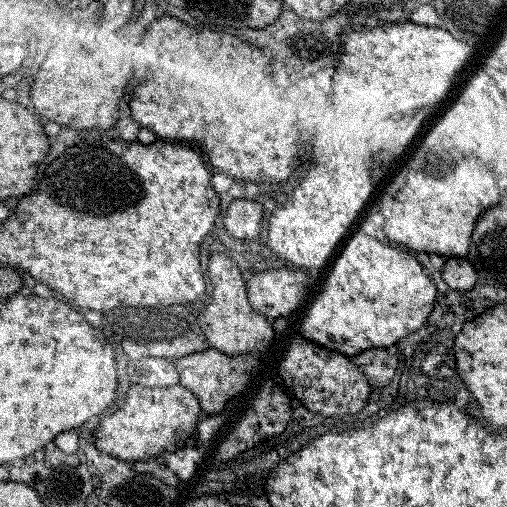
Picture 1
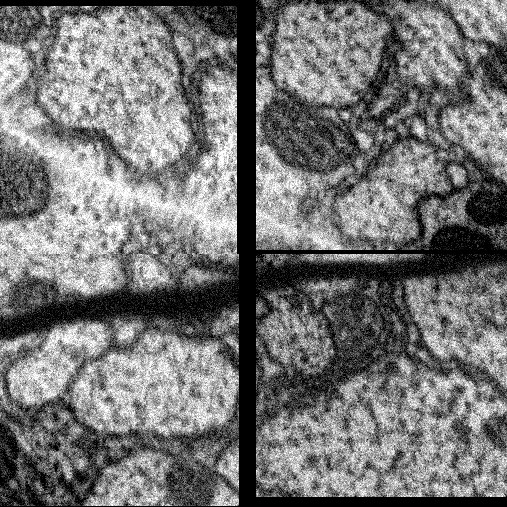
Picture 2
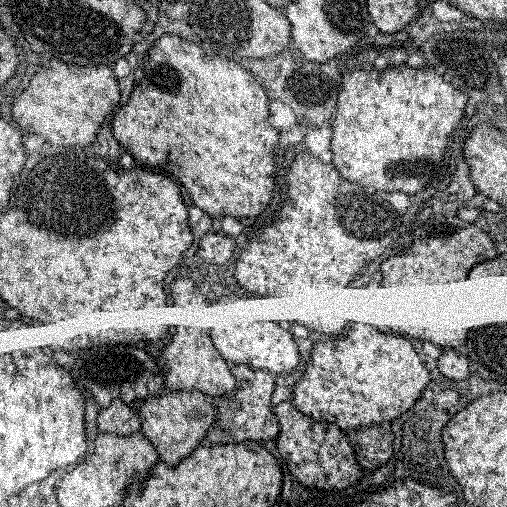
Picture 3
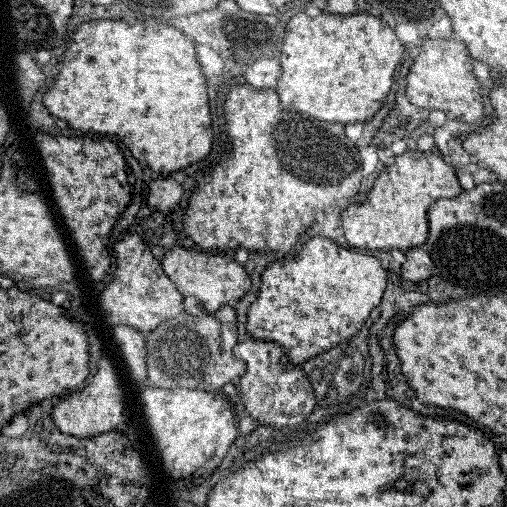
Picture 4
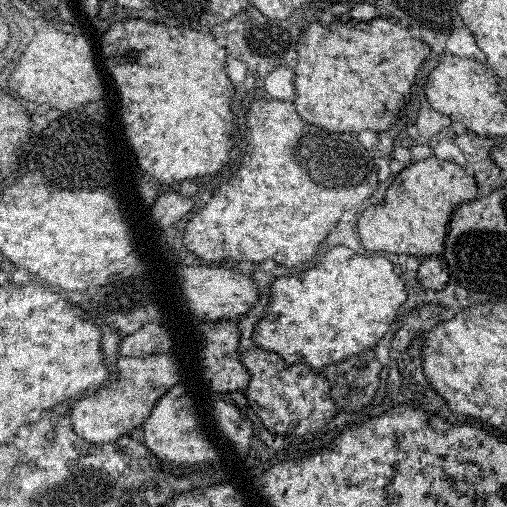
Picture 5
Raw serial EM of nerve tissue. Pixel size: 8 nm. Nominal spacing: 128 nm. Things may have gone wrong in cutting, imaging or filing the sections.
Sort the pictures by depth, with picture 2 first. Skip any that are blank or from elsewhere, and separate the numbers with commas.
2, 4, 5, 3, 1

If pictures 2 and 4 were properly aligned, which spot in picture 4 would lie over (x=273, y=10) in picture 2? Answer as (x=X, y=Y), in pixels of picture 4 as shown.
(x=272, y=25)

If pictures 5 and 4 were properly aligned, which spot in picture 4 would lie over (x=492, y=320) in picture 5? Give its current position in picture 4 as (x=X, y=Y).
(x=478, y=316)

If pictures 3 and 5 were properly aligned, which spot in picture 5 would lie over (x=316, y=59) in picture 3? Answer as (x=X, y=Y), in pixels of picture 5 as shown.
(x=284, y=17)

